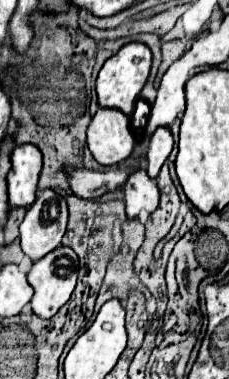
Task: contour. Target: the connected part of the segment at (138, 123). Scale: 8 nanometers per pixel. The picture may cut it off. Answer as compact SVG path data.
M139 100L133 114L131 114L131 126L137 130L137 128L145 128L147 124L147 118L149 118L149 104L145 100Z

